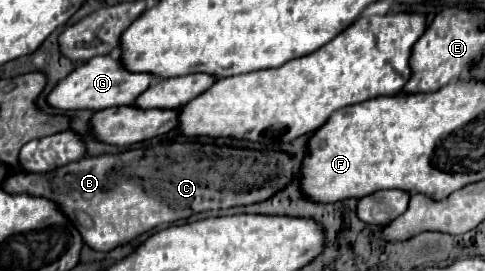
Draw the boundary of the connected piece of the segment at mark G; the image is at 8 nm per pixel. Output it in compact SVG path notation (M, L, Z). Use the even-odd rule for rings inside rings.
M94 56L94 60L88 60L80 64L72 74L68 74L50 94L48 104L62 110L80 110L80 108L94 108L104 110L110 106L120 104L132 104L150 84L154 76L144 72L130 72L124 68L124 64L118 58L112 56Z

